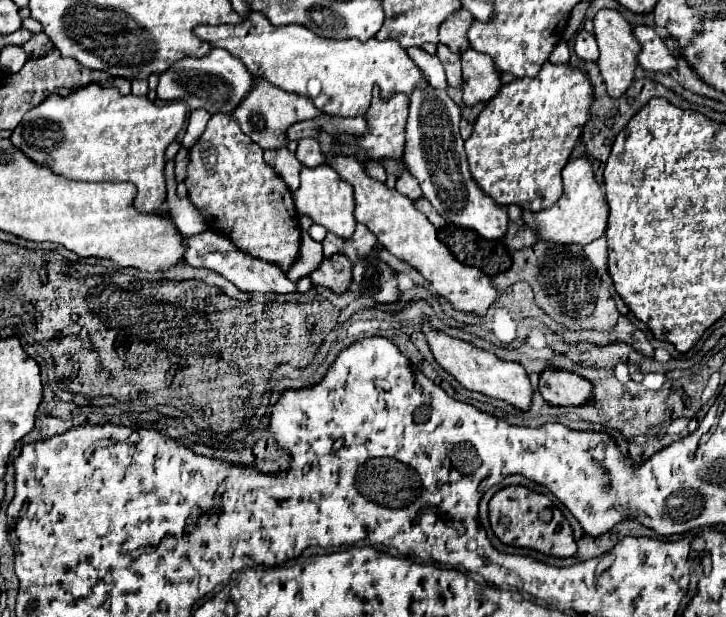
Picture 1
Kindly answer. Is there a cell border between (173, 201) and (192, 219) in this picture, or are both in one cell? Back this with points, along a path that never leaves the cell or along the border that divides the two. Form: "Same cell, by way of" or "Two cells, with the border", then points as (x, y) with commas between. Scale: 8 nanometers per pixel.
Same cell, by way of (183, 211)

